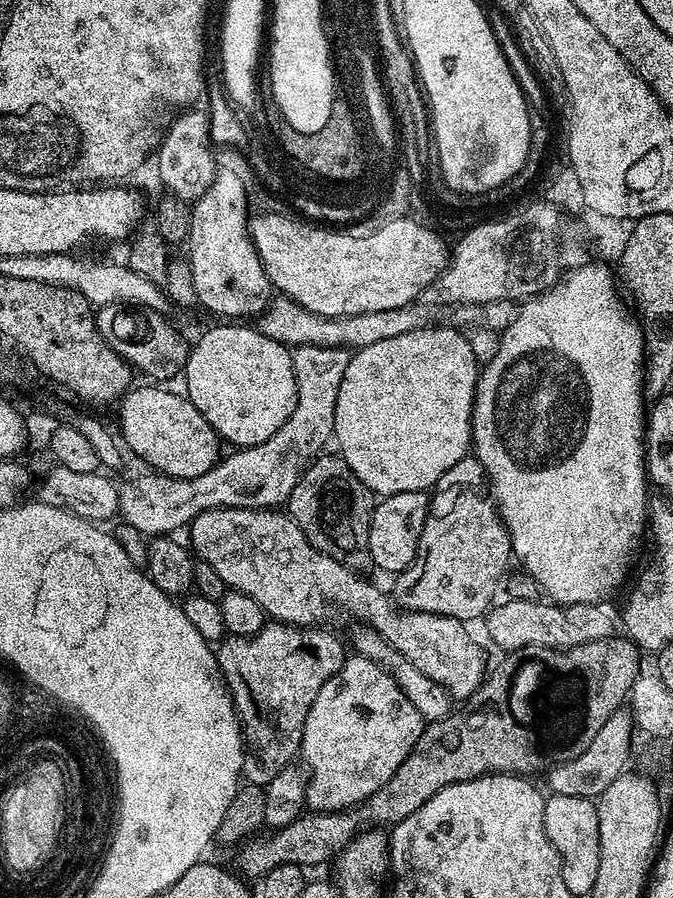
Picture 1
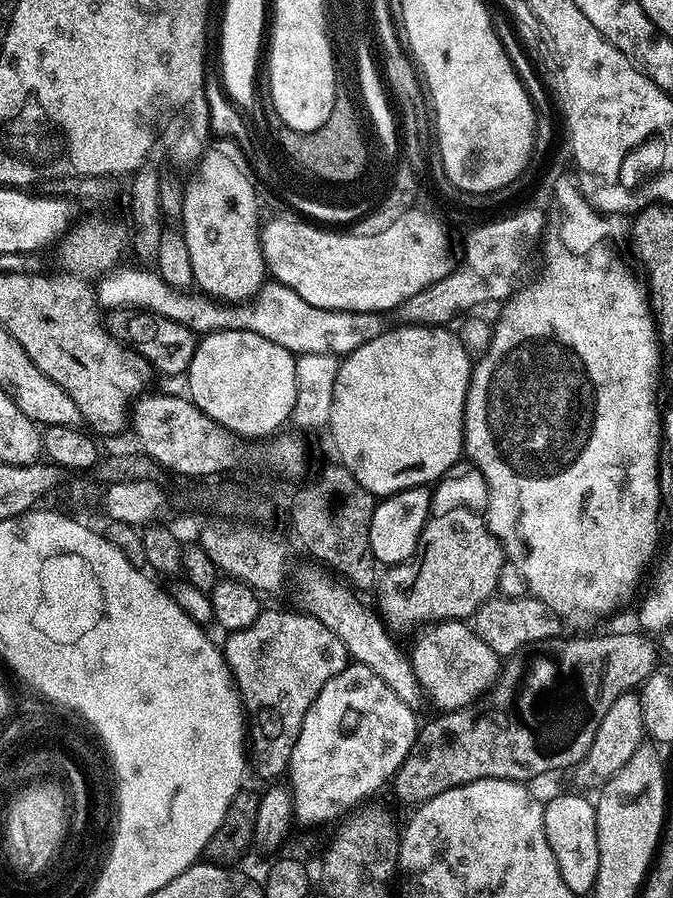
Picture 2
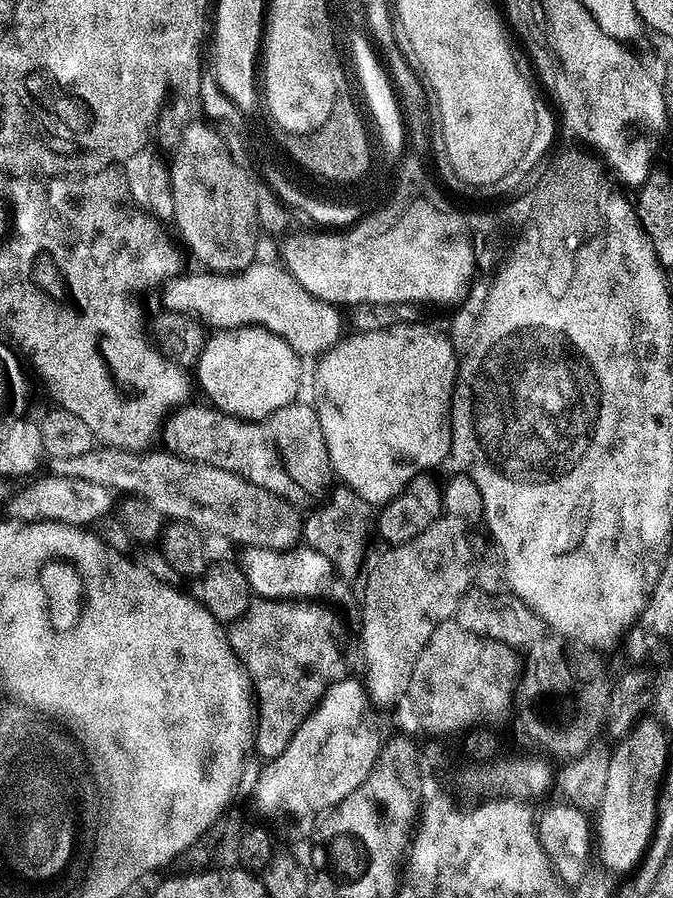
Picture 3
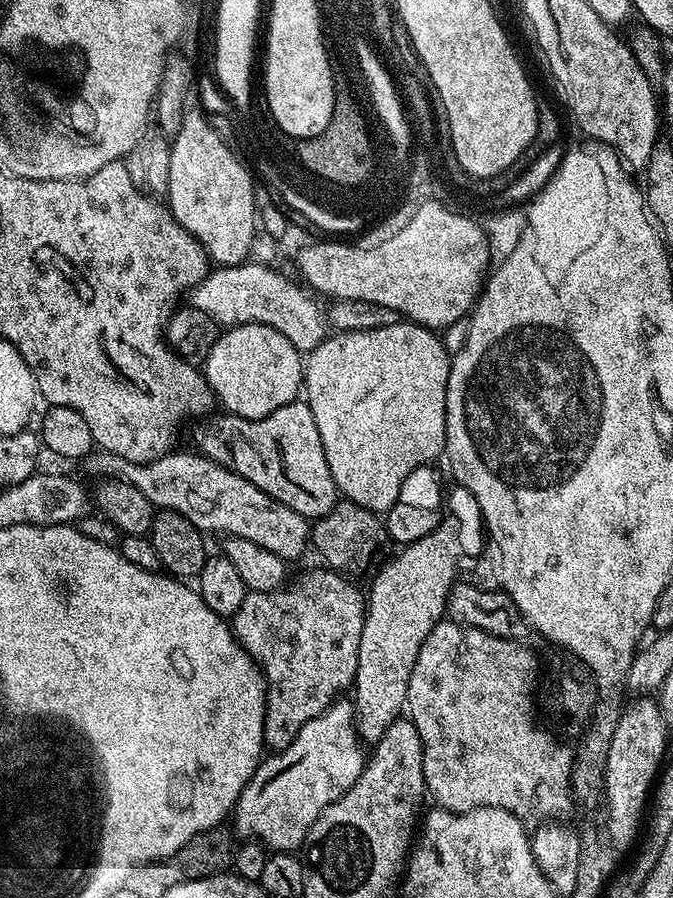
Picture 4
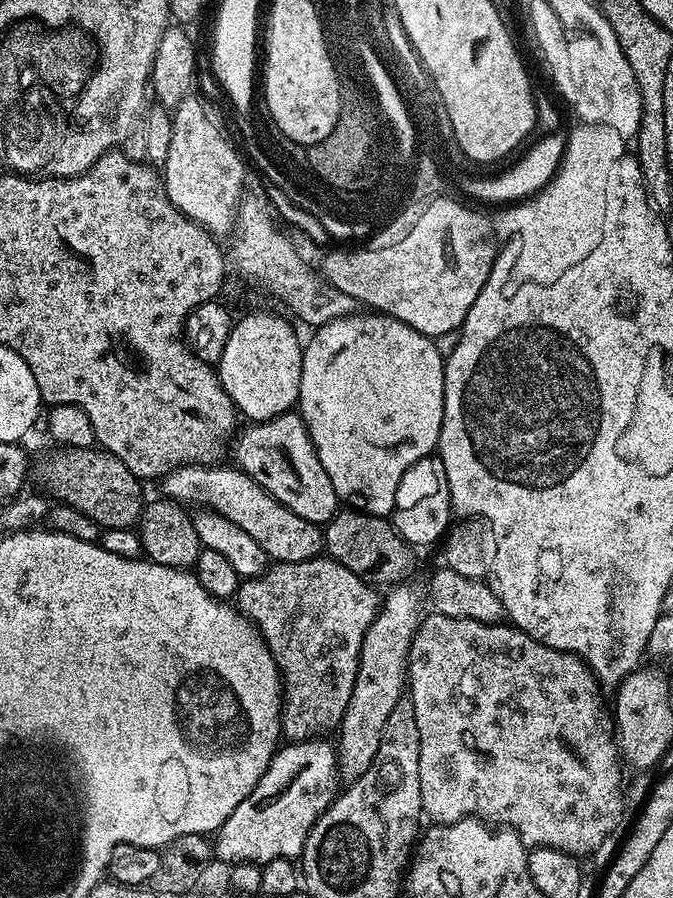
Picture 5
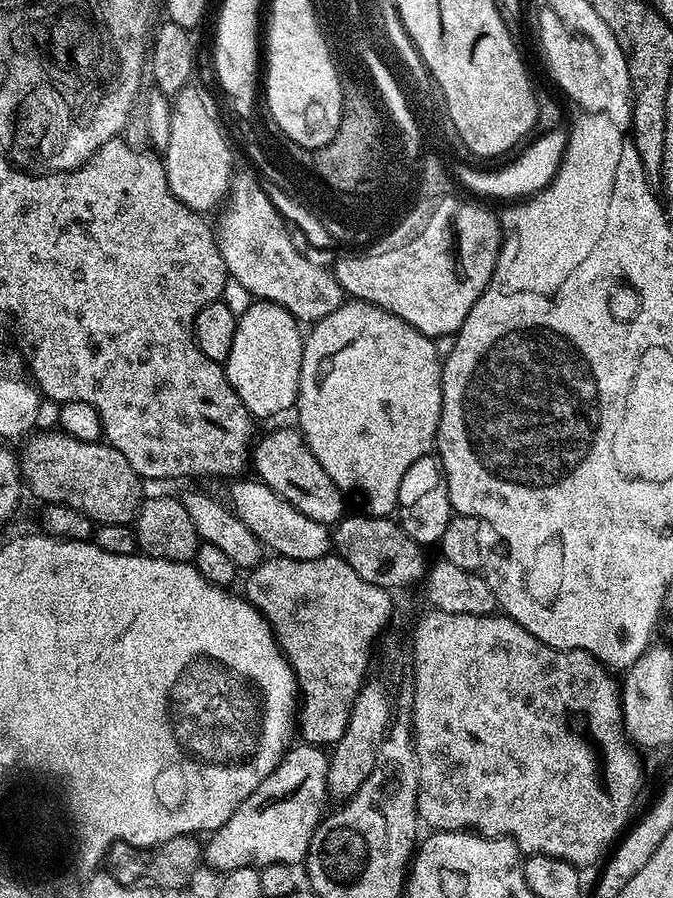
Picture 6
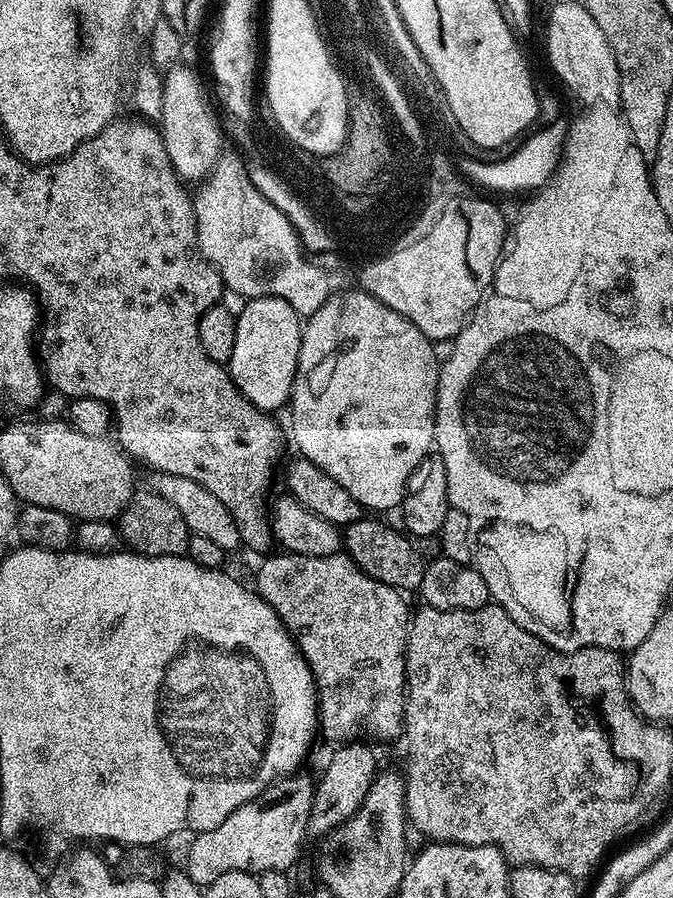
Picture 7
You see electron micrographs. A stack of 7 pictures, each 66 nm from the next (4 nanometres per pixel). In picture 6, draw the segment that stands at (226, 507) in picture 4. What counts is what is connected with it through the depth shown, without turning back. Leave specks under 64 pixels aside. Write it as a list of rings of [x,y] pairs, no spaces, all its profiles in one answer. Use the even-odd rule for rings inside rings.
[[[235,479],[228,492],[228,504],[231,510],[247,528],[259,538],[275,555],[294,558],[296,561],[313,561],[331,553],[331,529],[312,518],[307,518],[300,510],[294,509],[280,495],[259,480]]]

